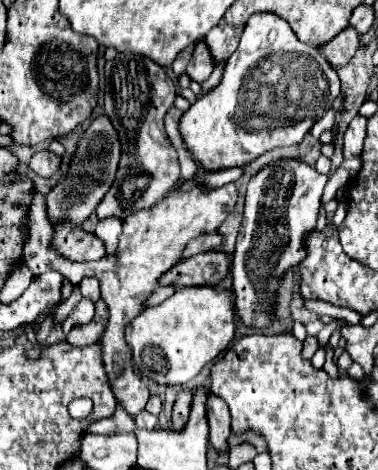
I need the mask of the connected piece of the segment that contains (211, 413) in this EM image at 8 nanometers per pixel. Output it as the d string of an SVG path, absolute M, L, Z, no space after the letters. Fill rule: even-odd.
M210 393L206 403L206 419L210 425L210 441L216 451L226 451L226 439L230 435L230 411L224 399Z

